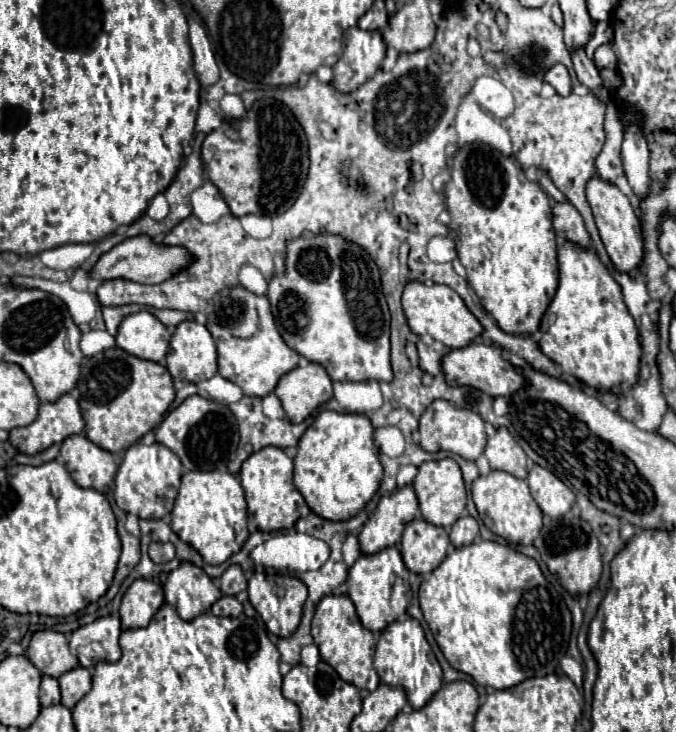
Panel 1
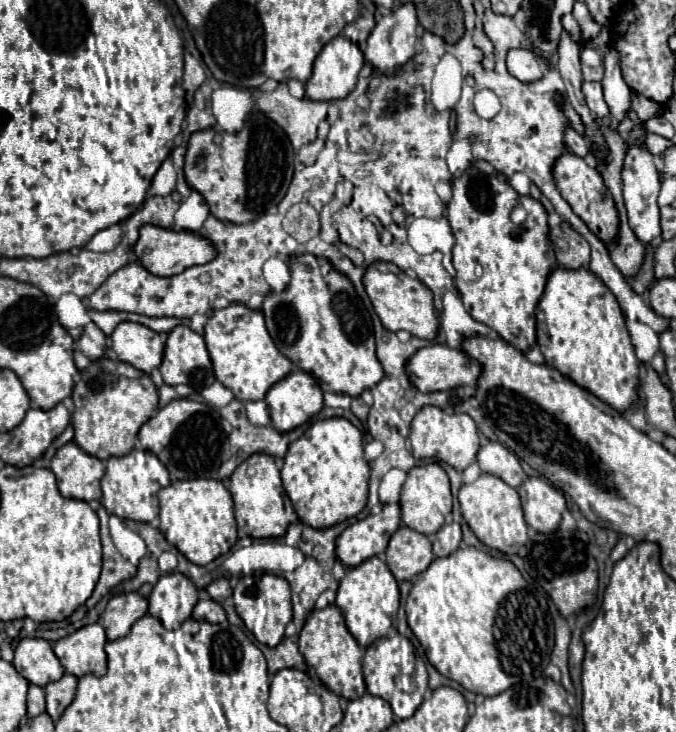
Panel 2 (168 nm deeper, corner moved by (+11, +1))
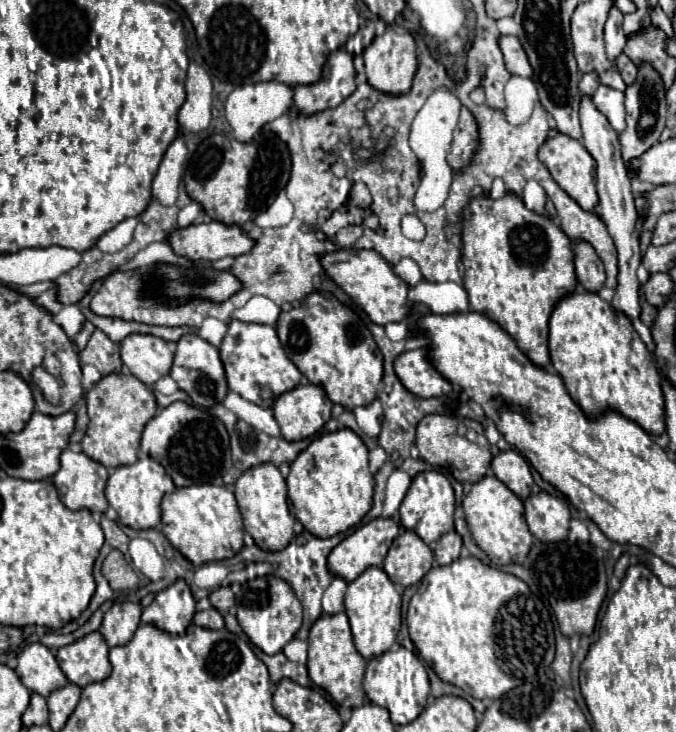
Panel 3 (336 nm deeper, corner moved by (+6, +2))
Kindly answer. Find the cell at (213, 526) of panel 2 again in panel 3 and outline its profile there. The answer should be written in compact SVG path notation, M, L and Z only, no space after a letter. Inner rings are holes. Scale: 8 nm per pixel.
M191 485L179 487L163 497L161 503L161 531L163 535L177 547L195 567L207 561L231 559L243 547L243 521L237 509L237 501L233 491L225 485Z

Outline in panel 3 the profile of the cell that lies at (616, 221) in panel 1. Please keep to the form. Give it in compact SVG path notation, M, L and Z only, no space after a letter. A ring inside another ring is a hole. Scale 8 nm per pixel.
M553 135L545 141L545 145L539 151L541 163L549 169L551 177L559 183L559 187L573 197L583 211L595 211L599 197L597 197L597 175L595 175L595 159L589 155L589 151L575 139L569 139L567 135Z

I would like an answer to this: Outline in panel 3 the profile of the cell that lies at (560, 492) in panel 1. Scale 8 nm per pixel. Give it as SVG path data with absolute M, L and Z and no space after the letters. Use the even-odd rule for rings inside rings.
M539 491L525 499L525 521L531 533L545 543L565 539L569 531L569 519L569 505L561 497Z

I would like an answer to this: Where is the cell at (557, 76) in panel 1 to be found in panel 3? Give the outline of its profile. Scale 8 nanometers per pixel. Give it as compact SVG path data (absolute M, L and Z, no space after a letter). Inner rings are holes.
M513 35L501 37L499 45L501 45L503 57L505 57L505 67L511 75L521 75L521 77L531 77L533 75L529 59L527 59L527 55L525 55L517 37L513 37Z

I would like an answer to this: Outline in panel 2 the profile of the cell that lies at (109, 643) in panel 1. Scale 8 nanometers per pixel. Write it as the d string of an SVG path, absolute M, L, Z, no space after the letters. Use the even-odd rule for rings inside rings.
M90 624L54 642L54 654L64 670L76 678L84 674L102 676L106 672L106 634L100 624Z

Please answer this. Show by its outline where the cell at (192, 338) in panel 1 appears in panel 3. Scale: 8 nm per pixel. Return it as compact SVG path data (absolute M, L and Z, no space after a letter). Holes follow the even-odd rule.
M189 333L183 335L177 341L177 351L175 351L175 361L169 373L175 383L179 385L179 389L183 389L185 393L189 393L189 397L193 399L193 403L197 407L213 407L217 403L223 401L225 393L227 393L227 381L225 381L225 371L223 371L223 363L219 359L219 349L213 347L211 343L203 341L199 335Z

